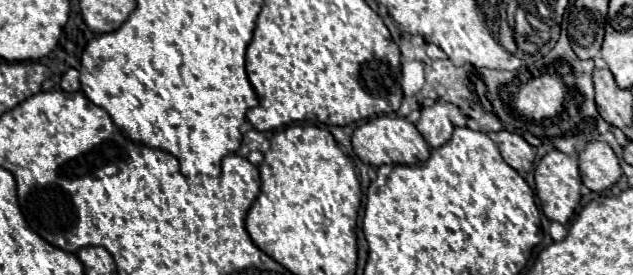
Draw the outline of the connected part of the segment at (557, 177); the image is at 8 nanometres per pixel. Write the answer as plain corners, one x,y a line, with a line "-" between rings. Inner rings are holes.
551,150
539,160
539,164
535,168
535,192
541,202
543,214
549,220
559,222
563,226
569,224
569,220
573,218
575,208
579,206
579,200
581,200
579,188
581,188
581,176
579,176
579,164
577,164
575,156
567,156
559,150

